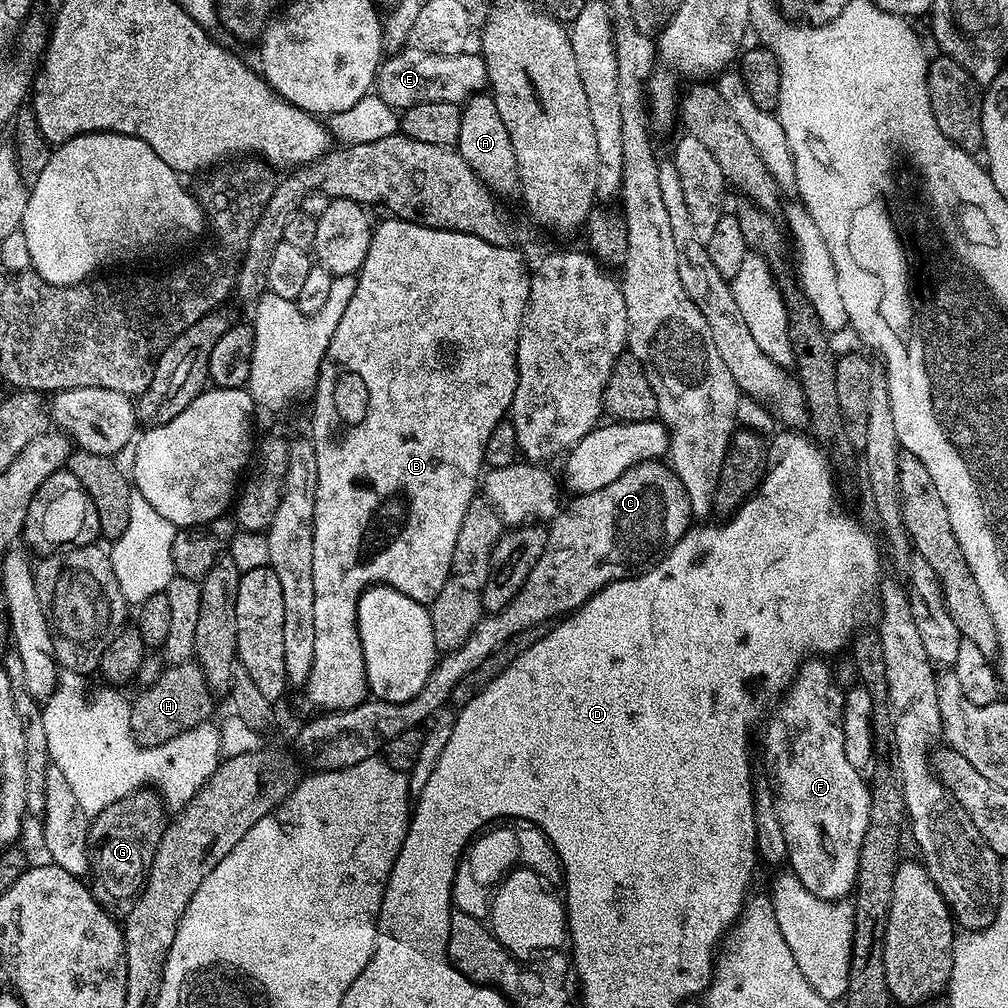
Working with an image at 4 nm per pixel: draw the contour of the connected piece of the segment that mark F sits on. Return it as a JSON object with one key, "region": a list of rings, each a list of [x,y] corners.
{"region":[[[808,658],[800,665],[796,675],[792,677],[792,683],[789,684],[787,692],[779,697],[774,711],[767,717],[764,728],[764,768],[768,771],[767,779],[770,781],[773,798],[776,800],[776,810],[778,821],[782,824],[783,837],[788,847],[787,867],[794,875],[801,880],[802,885],[806,886],[812,894],[818,898],[828,901],[843,901],[845,898],[853,895],[856,886],[856,871],[858,870],[858,858],[862,850],[862,838],[866,838],[866,826],[870,822],[870,794],[869,785],[862,777],[861,769],[850,766],[846,759],[845,747],[843,746],[843,706],[844,695],[842,688],[832,681],[833,669],[820,658]]]}

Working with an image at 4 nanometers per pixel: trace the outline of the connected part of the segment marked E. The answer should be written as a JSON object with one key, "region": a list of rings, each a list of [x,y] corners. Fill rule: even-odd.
{"region":[[[411,46],[391,53],[376,74],[375,95],[392,108],[403,110],[422,102],[450,102],[463,105],[470,97],[483,93],[488,71],[483,55],[472,50],[428,50]],[[476,55],[476,56],[475,56]]]}

